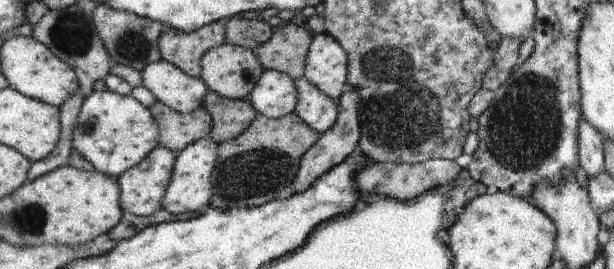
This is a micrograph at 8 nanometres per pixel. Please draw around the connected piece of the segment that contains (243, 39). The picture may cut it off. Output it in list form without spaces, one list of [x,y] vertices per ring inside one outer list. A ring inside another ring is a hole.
[[[232,17],[225,26],[226,40],[232,45],[254,50],[272,36],[270,27],[266,20]]]

